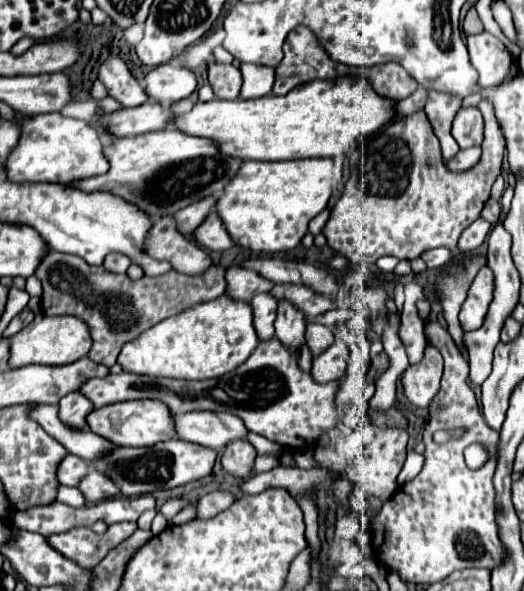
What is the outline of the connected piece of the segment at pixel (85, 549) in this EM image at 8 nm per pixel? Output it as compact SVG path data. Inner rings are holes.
M118 522L108 526L104 534L94 534L90 528L74 528L66 534L54 534L48 538L50 546L66 558L74 560L82 568L96 566L110 548L118 546L136 530L134 522Z

